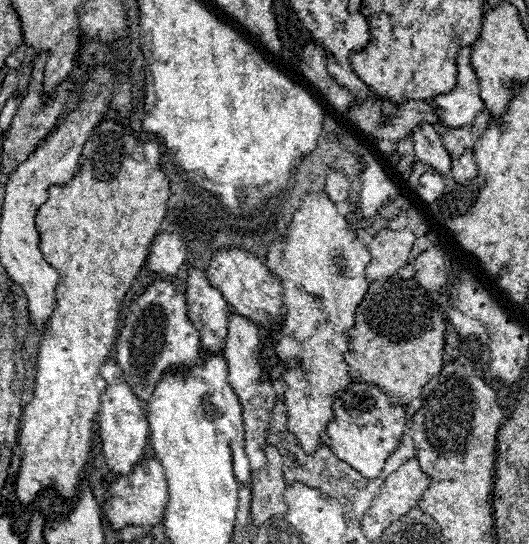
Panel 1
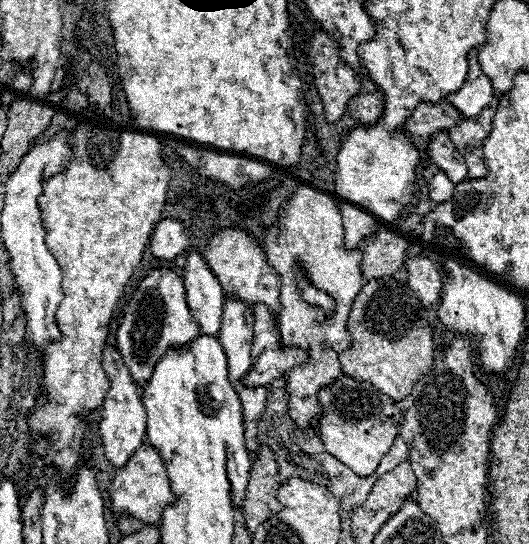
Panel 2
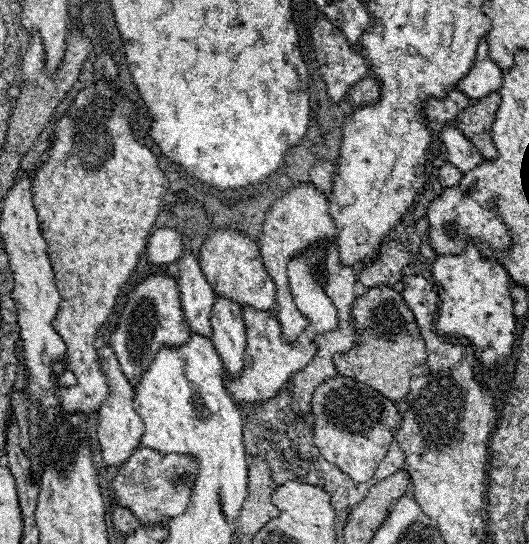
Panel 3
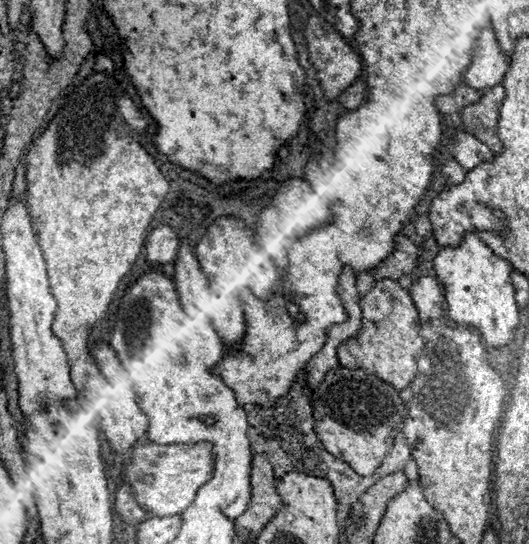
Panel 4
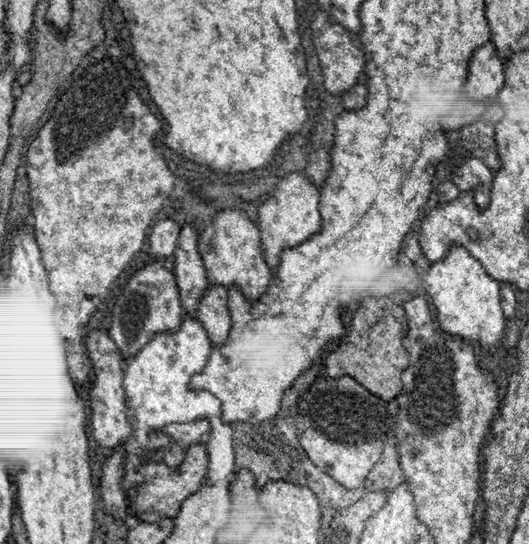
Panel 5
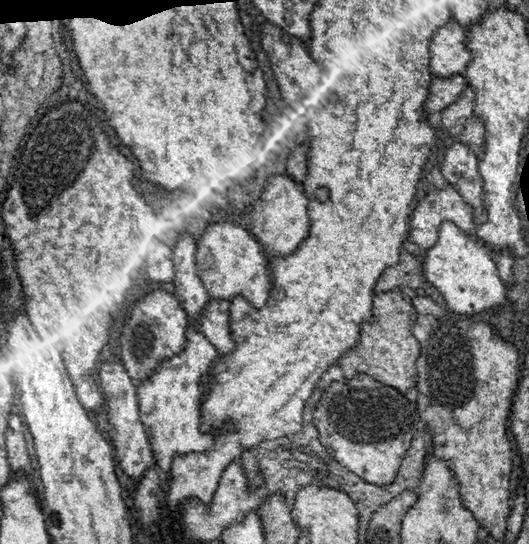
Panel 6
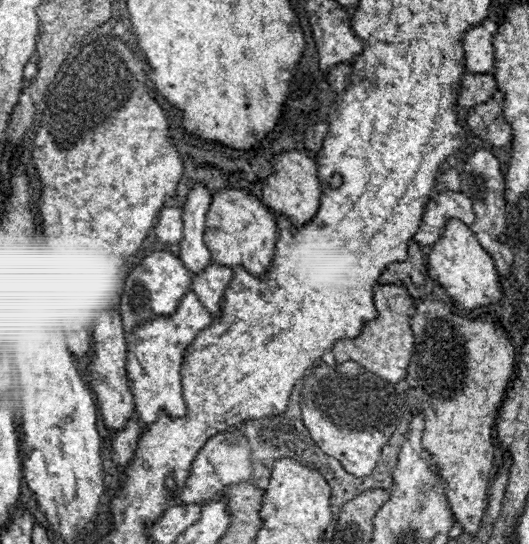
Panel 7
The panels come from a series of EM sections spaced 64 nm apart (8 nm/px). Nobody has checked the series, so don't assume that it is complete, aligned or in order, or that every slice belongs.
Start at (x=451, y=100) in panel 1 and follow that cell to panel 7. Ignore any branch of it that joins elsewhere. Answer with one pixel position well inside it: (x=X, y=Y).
(x=478, y=43)

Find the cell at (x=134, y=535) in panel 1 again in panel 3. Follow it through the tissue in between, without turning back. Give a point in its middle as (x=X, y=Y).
(x=124, y=520)

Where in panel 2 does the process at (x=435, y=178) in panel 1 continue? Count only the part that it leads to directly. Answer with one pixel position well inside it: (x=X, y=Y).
(x=441, y=188)

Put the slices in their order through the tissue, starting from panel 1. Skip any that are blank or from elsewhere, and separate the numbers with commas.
1, 2, 3, 4, 5, 6, 7

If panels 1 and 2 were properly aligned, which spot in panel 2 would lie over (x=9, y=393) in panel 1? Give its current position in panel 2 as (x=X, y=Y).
(x=9, y=389)

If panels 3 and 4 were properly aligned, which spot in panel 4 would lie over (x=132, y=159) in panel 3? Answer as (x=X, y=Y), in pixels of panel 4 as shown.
(x=128, y=164)

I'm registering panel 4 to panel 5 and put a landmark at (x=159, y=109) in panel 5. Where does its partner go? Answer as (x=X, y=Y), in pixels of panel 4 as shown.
(x=154, y=110)

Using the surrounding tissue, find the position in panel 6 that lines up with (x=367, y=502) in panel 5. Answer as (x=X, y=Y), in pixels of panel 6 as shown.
(x=402, y=498)

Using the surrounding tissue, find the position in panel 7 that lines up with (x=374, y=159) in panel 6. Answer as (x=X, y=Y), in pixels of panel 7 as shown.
(x=393, y=152)

